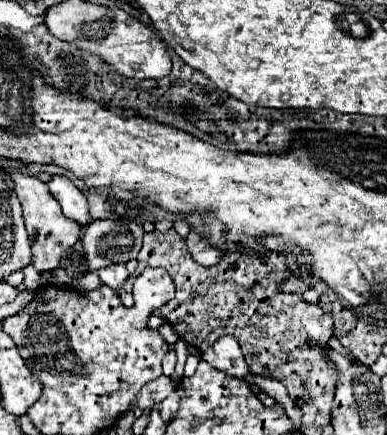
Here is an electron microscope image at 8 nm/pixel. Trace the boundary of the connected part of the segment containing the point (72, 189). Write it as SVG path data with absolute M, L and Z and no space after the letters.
M57 174L51 176L47 186L51 196L59 202L63 214L67 218L75 218L75 222L85 226L89 220L89 208L83 192L67 176L57 176Z

